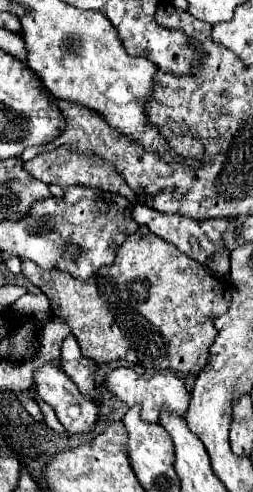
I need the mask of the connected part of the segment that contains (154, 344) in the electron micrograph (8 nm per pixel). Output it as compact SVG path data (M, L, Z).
M139 226L135 234L127 236L127 240L117 248L115 262L103 268L103 276L79 280L65 270L43 270L29 260L21 262L21 272L31 284L43 290L43 294L49 298L51 316L63 320L71 328L83 354L99 364L125 360L129 364L153 370L171 368L199 374L207 364L209 346L217 336L213 318L225 314L231 306L231 294L225 282L211 278L211 274L199 262L189 258L175 244L155 236L151 230L147 230L147 226Z

